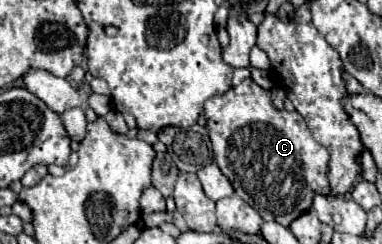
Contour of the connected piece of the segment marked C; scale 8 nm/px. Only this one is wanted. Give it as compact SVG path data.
M251 78L243 80L235 88L229 88L221 96L209 98L205 102L205 118L217 166L231 180L235 194L251 204L263 216L263 220L275 220L283 226L289 226L291 220L309 210L315 192L329 194L329 182L325 176L329 152L315 142L305 120L297 112L275 110L271 106L271 94L259 88Z

